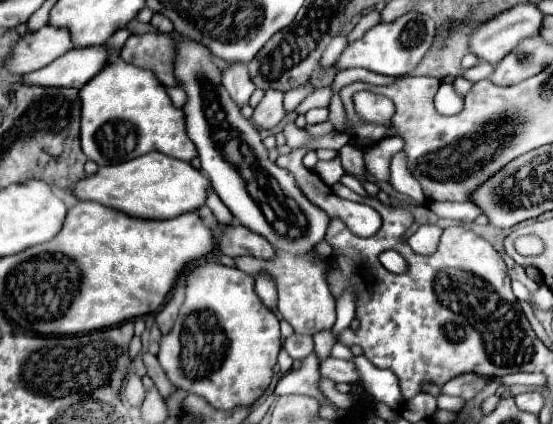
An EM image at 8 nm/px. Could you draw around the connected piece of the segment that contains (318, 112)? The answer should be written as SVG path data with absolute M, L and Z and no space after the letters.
M311 109L305 117L307 117L309 125L317 125L317 123L329 121L329 111L327 109Z

